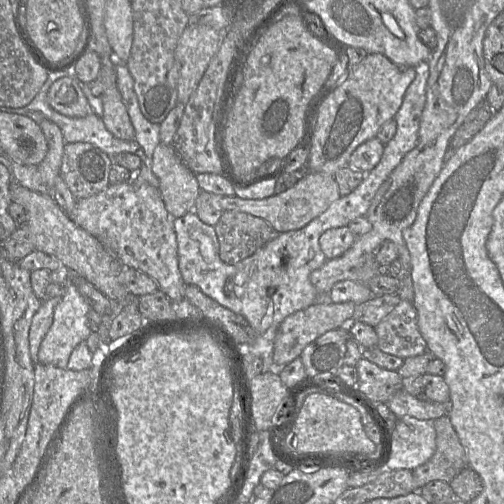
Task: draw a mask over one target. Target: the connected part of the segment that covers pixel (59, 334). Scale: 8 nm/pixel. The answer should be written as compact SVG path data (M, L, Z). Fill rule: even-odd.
M68 270L63 271L66 271L70 278L63 283L63 295L55 307L52 326L41 343L39 361L43 364L67 368L72 351L79 343L86 341L91 331L88 325L89 305L72 282L71 273Z

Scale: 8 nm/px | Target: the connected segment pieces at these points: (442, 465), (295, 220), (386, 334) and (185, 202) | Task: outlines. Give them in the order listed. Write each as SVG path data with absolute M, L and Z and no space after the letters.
M448 415L435 419L436 450L423 465L412 470L417 487L441 480L449 483L468 466L467 455Z
M307 171L291 188L280 194L263 199L242 199L238 196L223 196L221 210L233 210L264 219L277 233L299 230L322 214L334 201L341 197L334 175Z
M401 300L398 305L374 327L378 342L377 347L387 354L402 359L422 355L428 352L427 343L423 339L417 325L417 311L413 303Z
M172 144L157 145L152 157L152 172L159 179L161 197L173 218L194 209L200 193L196 174L182 162Z

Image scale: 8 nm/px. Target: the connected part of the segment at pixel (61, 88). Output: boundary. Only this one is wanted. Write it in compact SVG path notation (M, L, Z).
M69 76L53 82L47 92L47 102L55 111L68 117L79 118L93 113L78 82Z

